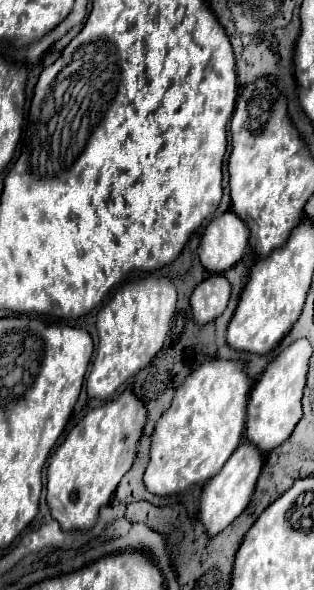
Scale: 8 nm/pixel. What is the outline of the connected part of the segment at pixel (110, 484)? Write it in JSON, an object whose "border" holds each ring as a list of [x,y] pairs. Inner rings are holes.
{"border":[[[125,389],[113,401],[107,401],[105,405],[89,411],[67,433],[65,441],[55,449],[55,453],[51,455],[49,465],[47,465],[47,505],[49,505],[49,511],[53,515],[53,519],[59,521],[63,531],[91,529],[95,525],[99,509],[109,503],[109,499],[115,493],[119,481],[133,467],[133,463],[137,459],[137,451],[139,451],[139,443],[141,443],[141,437],[143,437],[145,423],[147,423],[145,405],[129,389]],[[57,499],[63,505],[63,509],[57,509]]]}

